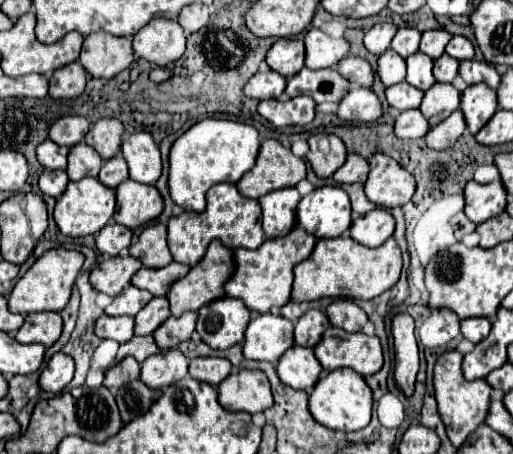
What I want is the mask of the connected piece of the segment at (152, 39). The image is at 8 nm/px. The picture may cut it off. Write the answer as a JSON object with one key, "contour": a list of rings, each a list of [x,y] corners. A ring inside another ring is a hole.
{"contour":[[[154,18],[134,36],[136,56],[166,66],[176,62],[186,50],[186,36],[176,20]]]}

